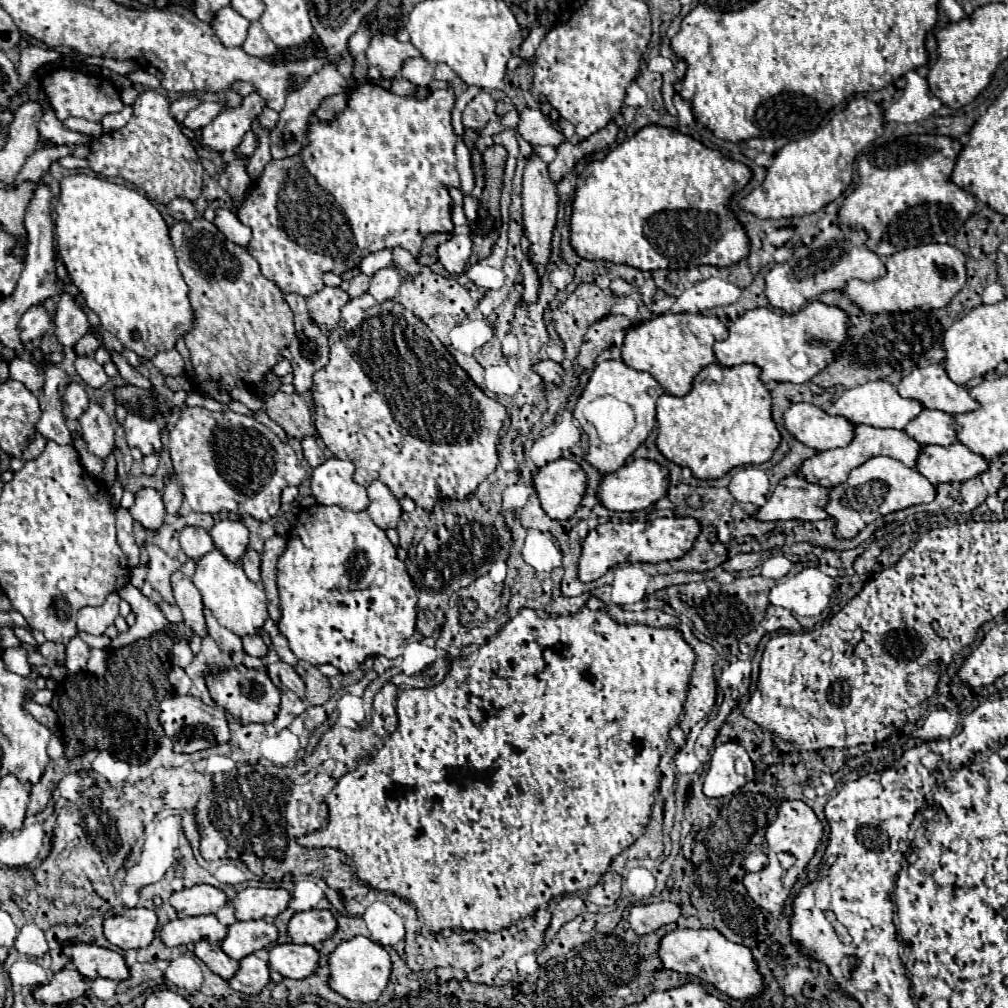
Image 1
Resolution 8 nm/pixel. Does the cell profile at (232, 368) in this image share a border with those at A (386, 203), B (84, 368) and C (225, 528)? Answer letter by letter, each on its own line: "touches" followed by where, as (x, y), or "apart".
A: touches (262, 273)
B: apart
C: apart

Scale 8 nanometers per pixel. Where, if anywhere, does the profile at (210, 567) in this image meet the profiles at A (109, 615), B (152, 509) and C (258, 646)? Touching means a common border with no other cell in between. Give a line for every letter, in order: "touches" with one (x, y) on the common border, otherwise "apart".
A: apart
B: apart
C: touches (249, 634)

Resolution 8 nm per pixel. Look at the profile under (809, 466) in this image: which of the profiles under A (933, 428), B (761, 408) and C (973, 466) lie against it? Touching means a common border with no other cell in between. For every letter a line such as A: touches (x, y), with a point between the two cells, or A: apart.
A: touches (913, 438)
B: apart
C: touches (917, 457)

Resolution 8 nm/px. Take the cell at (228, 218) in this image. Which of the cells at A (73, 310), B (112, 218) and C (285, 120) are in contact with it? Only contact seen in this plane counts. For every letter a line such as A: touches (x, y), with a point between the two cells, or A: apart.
A: apart
B: apart
C: apart

